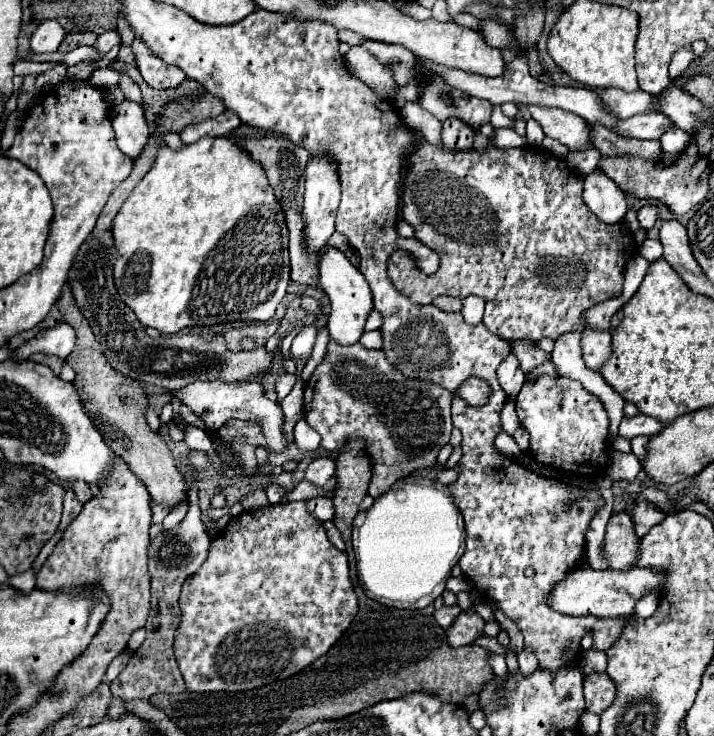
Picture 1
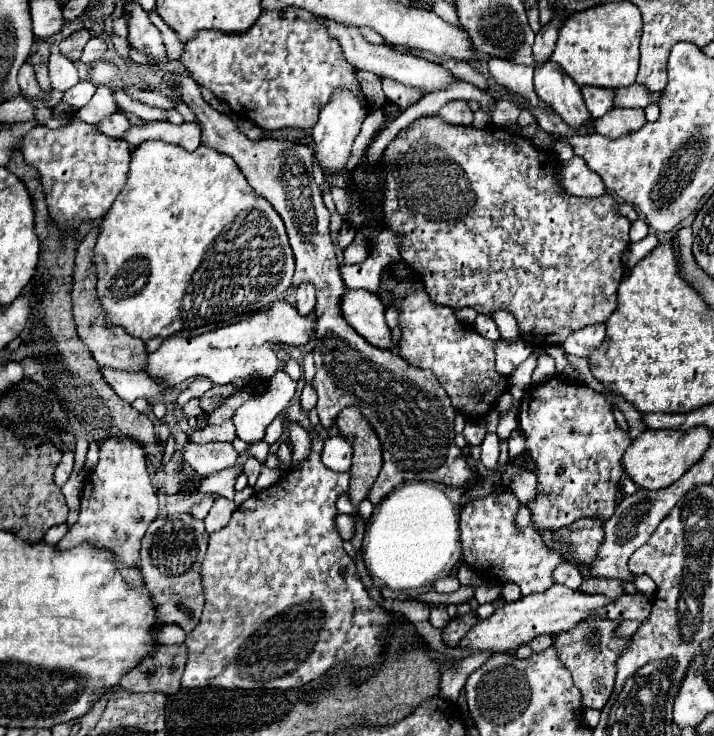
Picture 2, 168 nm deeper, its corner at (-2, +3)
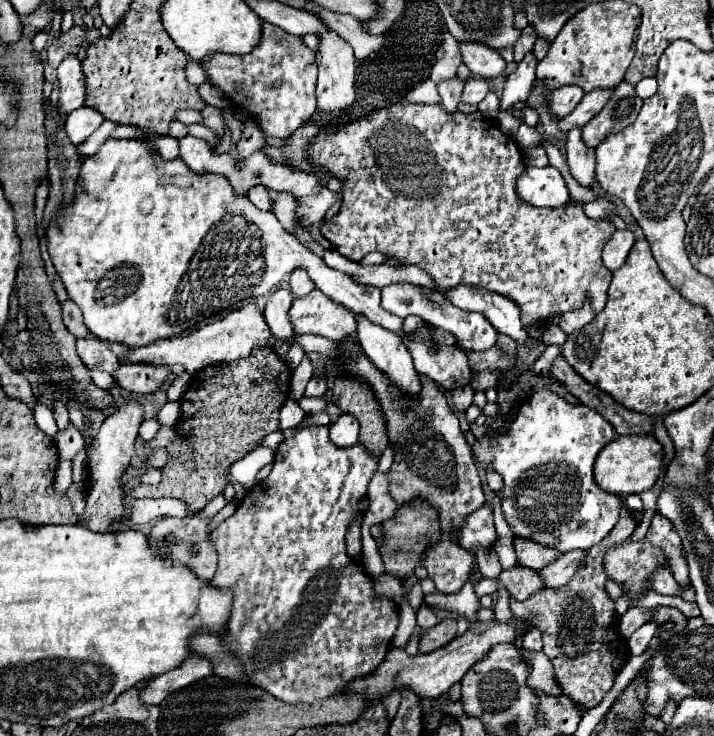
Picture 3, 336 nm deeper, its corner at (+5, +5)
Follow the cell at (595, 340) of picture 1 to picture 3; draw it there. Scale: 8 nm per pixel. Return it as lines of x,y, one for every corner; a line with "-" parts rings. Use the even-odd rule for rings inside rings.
586,298
584,301
584,308
582,308
582,310
574,310
574,312
562,314
562,318
560,318
558,326
564,330
564,334
566,334
566,336
570,336
572,332
576,332
576,330
580,330
580,328
584,328
586,324
590,324
590,322
592,322
594,314
592,314
590,304
590,298

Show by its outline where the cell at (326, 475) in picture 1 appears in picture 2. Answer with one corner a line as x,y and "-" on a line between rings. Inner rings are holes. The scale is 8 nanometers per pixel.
329,436
323,448
323,464
335,472
347,472
351,468
351,442
345,436

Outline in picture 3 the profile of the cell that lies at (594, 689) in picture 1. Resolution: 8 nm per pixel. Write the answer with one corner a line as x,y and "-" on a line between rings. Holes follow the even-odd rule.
626,506
622,508
618,524
622,524
624,530
612,528
604,542
592,546
586,564
566,586
544,588
526,602
518,602
510,596
512,614
532,614
532,618
536,618
536,628
540,628
544,636
544,654
554,664
558,686
568,698
584,704
584,708
594,708
602,702
628,658
628,642
616,630
616,602
606,592
604,572
606,552
622,544
636,528
634,516

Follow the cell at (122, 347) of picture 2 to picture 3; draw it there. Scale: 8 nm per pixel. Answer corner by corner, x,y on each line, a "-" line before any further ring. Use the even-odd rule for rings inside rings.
66,300
62,304
62,318
64,318
64,324
71,334
74,334
76,338
88,338
88,328
84,326
82,322
82,314
80,314
80,308
72,302
72,300

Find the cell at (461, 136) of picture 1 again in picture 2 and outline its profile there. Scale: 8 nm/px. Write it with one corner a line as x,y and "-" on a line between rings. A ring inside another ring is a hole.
451,100
447,102
441,110
439,110
439,116
449,122
449,124
471,124
473,122
473,112
469,110
467,102
465,100

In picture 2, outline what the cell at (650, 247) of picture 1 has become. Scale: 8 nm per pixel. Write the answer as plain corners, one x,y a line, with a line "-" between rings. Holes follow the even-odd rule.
647,234
643,240
635,242
635,244
629,244
627,252
623,252
623,266
625,268
633,268
643,256
647,256
655,246
659,244
657,236
655,234

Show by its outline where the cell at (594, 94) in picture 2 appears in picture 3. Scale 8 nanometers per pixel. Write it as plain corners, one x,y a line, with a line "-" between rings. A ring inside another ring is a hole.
562,86
562,88
552,92
550,112
556,118
564,118
566,114
570,114
580,104
582,96
584,96
584,90
580,90
580,86

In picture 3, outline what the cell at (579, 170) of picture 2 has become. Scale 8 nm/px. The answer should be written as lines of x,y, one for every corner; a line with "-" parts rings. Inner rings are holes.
526,168
518,178
518,196
532,206
556,208
570,200
570,190
558,168

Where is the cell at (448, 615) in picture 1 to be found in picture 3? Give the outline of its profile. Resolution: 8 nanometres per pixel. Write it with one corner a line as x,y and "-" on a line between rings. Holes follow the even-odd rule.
430,606
420,608
420,610
416,612
416,620
418,620
418,626
424,628
424,630
428,630
428,628
432,628
432,626
438,624
438,618
436,618
436,614
432,612

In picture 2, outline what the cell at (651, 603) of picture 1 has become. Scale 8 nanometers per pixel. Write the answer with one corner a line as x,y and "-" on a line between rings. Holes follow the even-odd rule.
635,576
635,588
645,596
653,596
657,592
657,584
649,576

